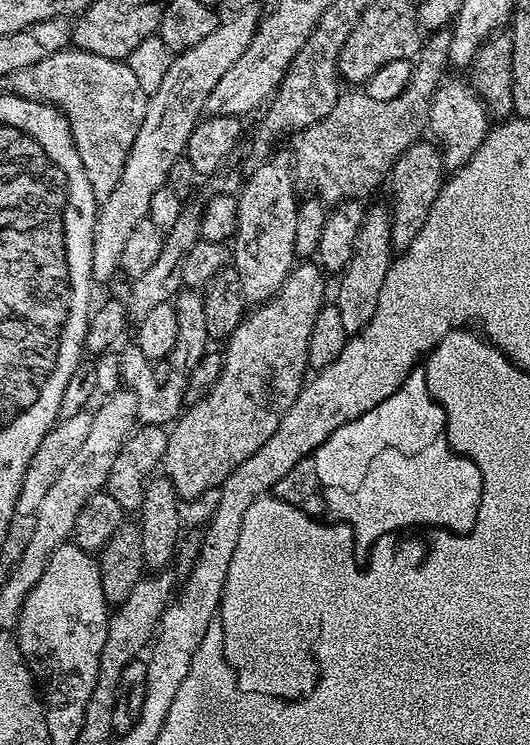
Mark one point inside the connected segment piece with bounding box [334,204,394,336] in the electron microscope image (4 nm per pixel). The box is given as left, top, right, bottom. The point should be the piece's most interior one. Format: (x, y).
(360, 288)

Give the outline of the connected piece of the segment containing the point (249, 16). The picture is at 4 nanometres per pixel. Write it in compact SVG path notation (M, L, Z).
M253 6L237 11L234 14L236 16L225 23L219 23L213 34L208 34L197 46L175 55L158 90L151 93L142 126L139 127L134 146L124 163L123 174L97 213L91 258L95 283L108 281L119 271L127 235L138 222L147 219L151 199L167 185L170 167L185 153L189 136L203 113L211 90L214 90L222 75L242 58L256 36L260 25L260 13L257 10Z

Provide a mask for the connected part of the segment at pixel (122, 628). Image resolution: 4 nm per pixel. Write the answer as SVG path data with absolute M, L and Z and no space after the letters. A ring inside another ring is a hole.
M160 570L155 574L149 575L141 580L138 586L134 586L134 594L130 594L130 598L126 602L120 604L114 612L114 615L108 622L108 633L106 634L106 646L102 646L102 658L98 666L98 678L94 690L90 694L90 702L86 706L86 718L89 722L95 720L112 720L116 716L116 699L120 696L120 679L124 676L124 671L132 664L132 659L139 654L140 651L147 649L153 643L154 637L157 635L156 627L160 624L160 619L164 616L164 611L168 608L168 599L177 591L176 588L177 573L172 570Z

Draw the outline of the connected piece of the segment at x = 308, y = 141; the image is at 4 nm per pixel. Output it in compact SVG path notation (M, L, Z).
M416 74L416 75L413 75L411 83L408 84L407 88L405 88L404 93L401 94L401 96L399 96L398 98L390 98L386 102L378 102L378 98L370 98L368 95L365 94L365 92L363 90L344 90L344 91L341 91L339 98L337 98L337 100L336 100L336 105L334 106L334 110L330 110L330 114L326 114L326 118L322 118L322 122L318 122L314 126L310 126L309 128L304 129L303 132L299 133L298 140L300 140L300 142L296 146L296 148L297 148L296 158L294 157L294 176L295 176L295 179L297 181L299 181L299 183L301 185L303 185L302 183L304 183L306 187L313 188L313 190L317 192L317 193L316 192L313 192L313 193L315 193L315 195L317 197L319 197L319 199L321 201L323 201L323 203L325 205L328 205L328 206L331 206L331 204L338 203L339 200L356 200L359 198L359 196L370 195L371 192L374 191L375 188L378 187L379 184L383 182L383 180L385 183L385 181L387 181L389 179L390 173L392 171L392 167L394 166L394 162L398 159L398 157L400 157L401 154L403 154L404 151L410 145L415 144L417 140L421 139L421 137L423 137L425 135L426 129L428 127L428 115L429 115L429 112L431 110L432 96L435 95L437 87L438 87L438 80L435 80L434 77L432 77L432 76L420 76L420 74Z

